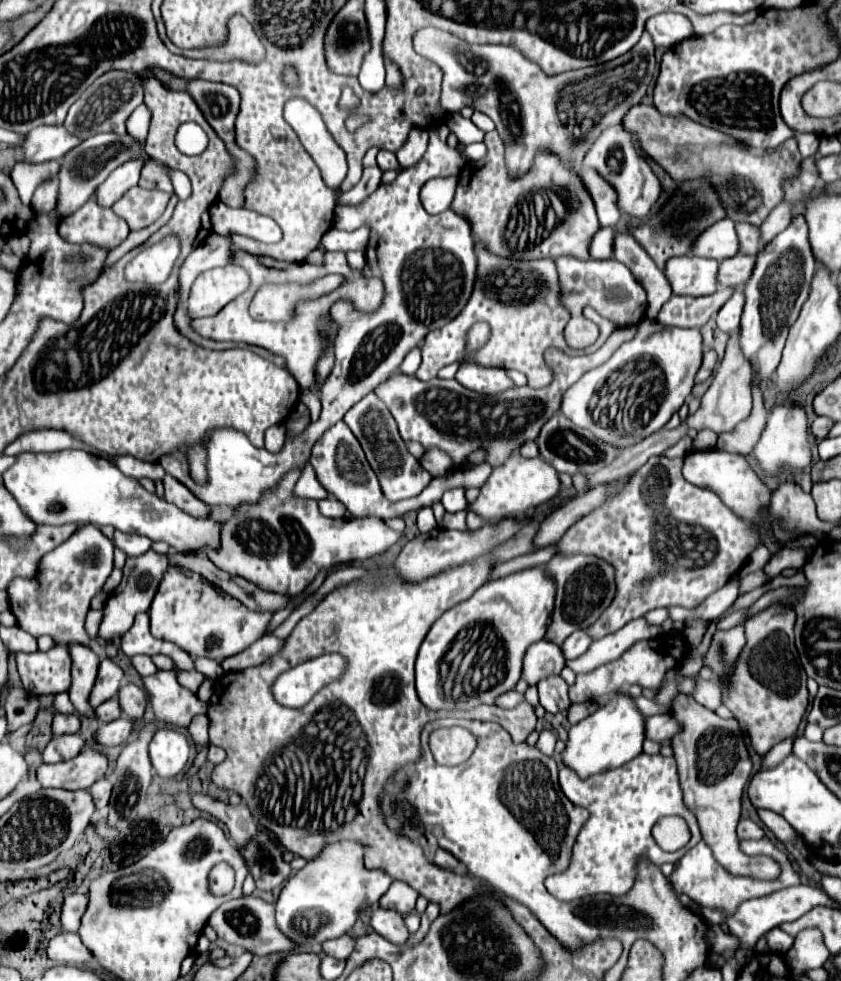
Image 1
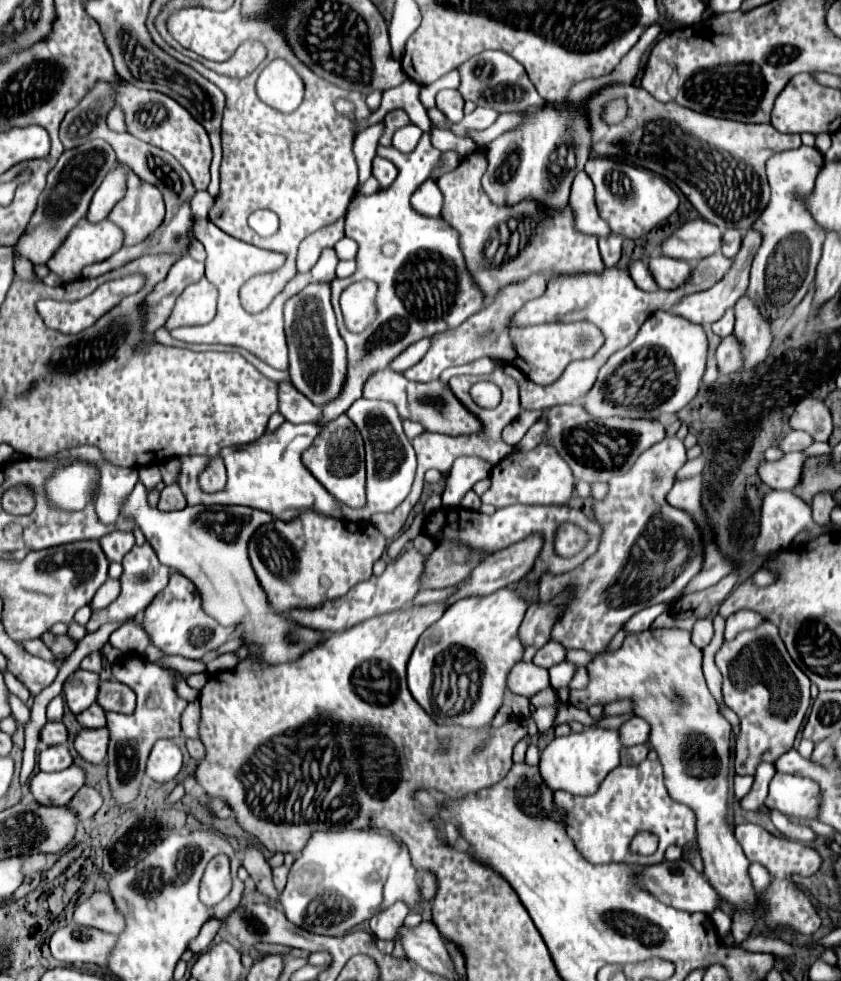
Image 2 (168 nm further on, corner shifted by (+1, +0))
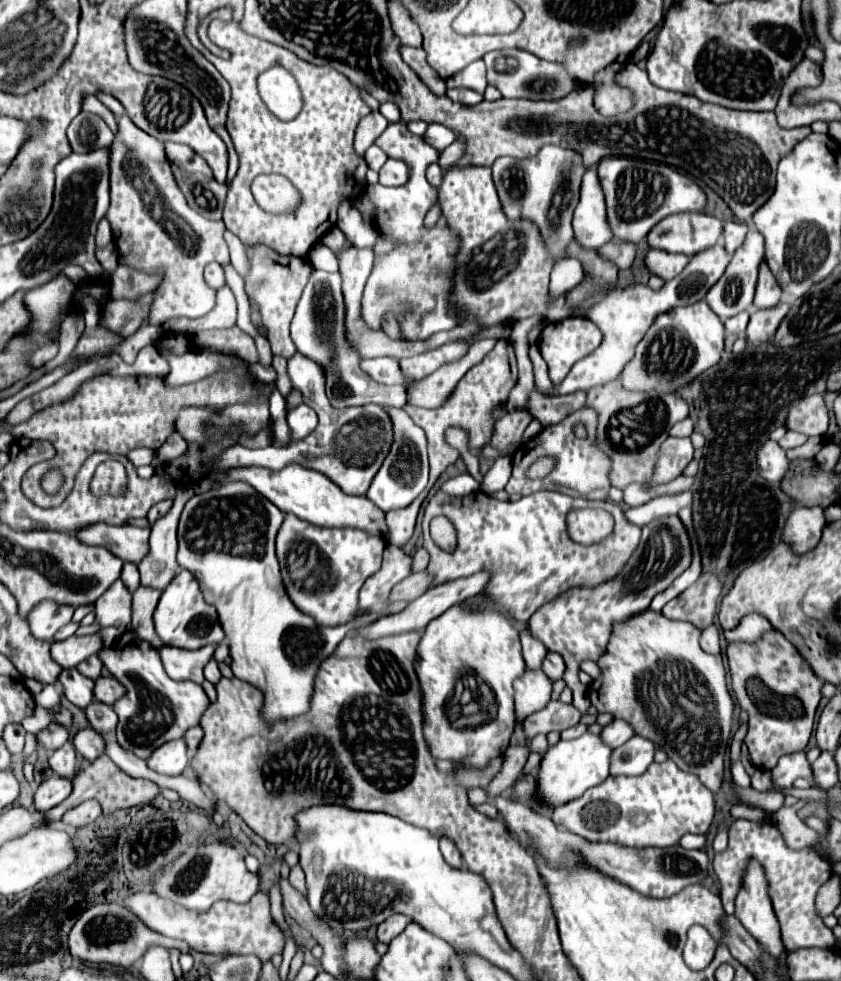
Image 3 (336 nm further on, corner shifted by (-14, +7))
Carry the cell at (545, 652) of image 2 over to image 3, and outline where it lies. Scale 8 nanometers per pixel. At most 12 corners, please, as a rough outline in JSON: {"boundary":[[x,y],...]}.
{"boundary":[[547,653],[543,673],[551,681],[563,677],[565,663],[557,653]]}

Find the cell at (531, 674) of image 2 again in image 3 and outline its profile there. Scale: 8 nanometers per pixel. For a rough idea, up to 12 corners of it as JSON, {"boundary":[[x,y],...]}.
{"boundary":[[545,673],[515,681],[515,721],[523,723],[551,699]]}

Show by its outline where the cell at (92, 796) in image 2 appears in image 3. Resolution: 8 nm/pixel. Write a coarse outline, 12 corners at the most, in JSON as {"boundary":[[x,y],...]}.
{"boundary":[[85,801],[63,815],[65,825],[83,827],[101,815],[97,801]]}

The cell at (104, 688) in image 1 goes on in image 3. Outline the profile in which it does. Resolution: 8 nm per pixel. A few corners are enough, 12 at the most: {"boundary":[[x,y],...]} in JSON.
{"boundary":[[63,669],[59,683],[73,705],[93,701],[95,683],[77,669]]}

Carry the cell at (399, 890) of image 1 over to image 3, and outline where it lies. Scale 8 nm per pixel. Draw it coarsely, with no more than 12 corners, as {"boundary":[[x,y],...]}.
{"boundary":[[391,915],[377,927],[377,941],[389,943],[411,919]]}

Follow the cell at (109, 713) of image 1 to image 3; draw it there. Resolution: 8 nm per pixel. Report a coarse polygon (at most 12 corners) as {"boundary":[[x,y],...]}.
{"boundary":[[93,703],[85,709],[91,727],[105,735],[115,731],[113,707]]}

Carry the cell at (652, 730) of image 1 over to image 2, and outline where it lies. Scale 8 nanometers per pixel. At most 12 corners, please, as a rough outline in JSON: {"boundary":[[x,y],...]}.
{"boundary":[[640,716],[622,724],[624,746],[646,744],[650,724]]}

